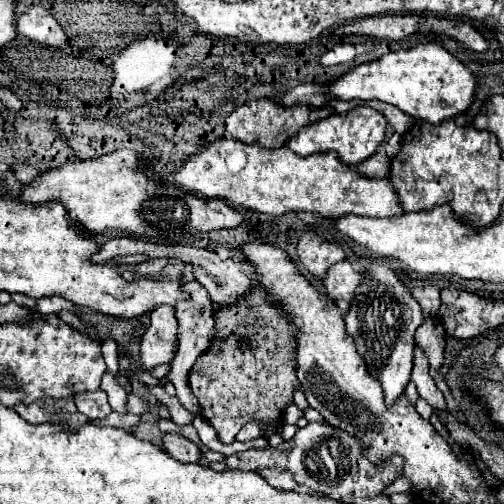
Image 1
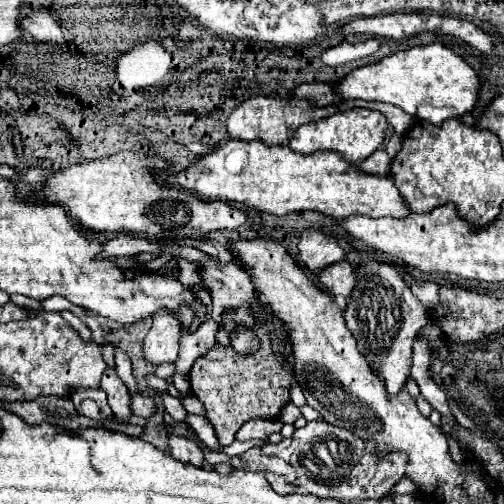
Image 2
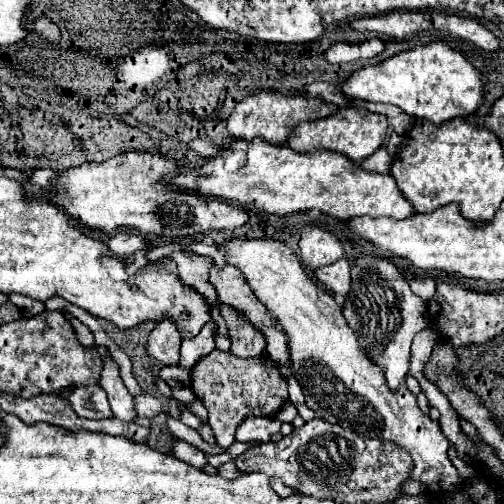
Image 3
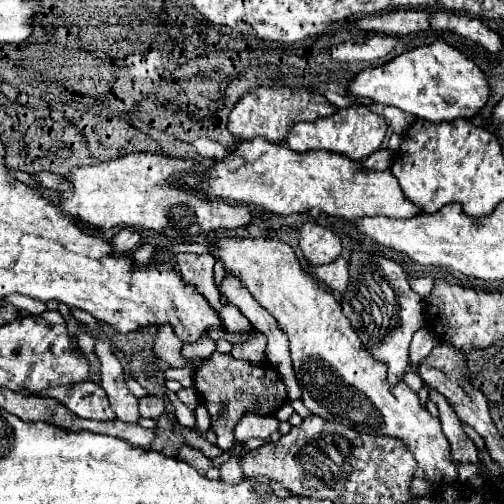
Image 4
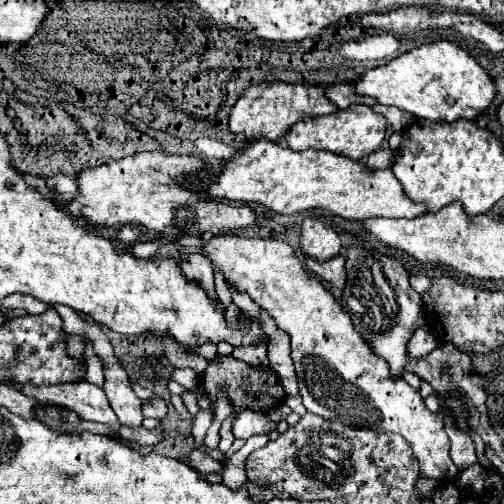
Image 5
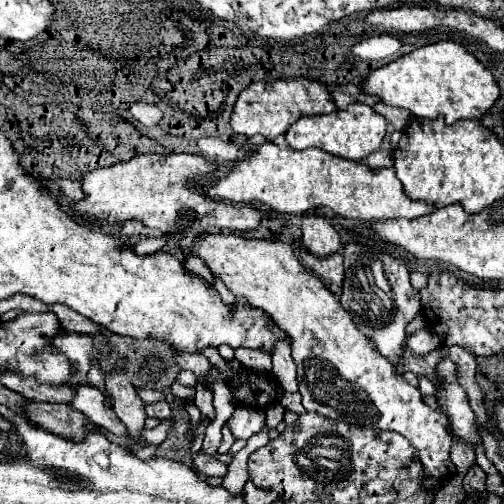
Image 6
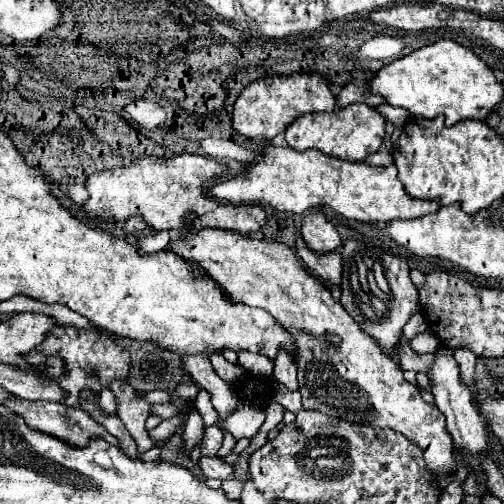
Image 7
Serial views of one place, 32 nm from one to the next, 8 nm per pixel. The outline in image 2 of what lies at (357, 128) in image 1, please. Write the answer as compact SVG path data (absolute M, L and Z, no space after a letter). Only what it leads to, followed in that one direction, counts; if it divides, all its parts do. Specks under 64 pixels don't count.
M352 108L352 110L336 112L316 122L302 124L302 128L298 128L292 134L288 146L298 154L312 154L316 150L334 150L334 152L340 152L348 162L360 164L372 152L376 152L378 146L384 142L386 128L388 128L388 122L380 112L374 112L368 108Z

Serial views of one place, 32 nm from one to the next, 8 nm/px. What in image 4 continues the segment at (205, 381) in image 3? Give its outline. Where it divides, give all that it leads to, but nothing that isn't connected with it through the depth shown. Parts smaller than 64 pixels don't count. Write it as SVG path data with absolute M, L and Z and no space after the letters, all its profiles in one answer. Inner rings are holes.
M228 354L222 356L212 356L204 360L204 364L196 370L194 386L198 394L206 400L208 412L212 414L212 426L218 434L218 444L222 452L228 452L234 444L234 426L246 412L256 412L256 414L272 414L276 412L284 402L286 402L286 386L282 384L278 372L270 364L250 364L244 360L234 360ZM220 404L226 404L224 416L220 416Z

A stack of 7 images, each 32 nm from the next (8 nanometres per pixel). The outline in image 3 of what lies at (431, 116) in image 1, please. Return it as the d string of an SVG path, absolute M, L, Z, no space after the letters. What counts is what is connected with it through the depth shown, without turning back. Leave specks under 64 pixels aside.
M432 42L354 72L344 84L344 94L368 102L392 104L410 116L442 124L476 112L484 102L484 82L482 74L460 52L452 50L444 42Z

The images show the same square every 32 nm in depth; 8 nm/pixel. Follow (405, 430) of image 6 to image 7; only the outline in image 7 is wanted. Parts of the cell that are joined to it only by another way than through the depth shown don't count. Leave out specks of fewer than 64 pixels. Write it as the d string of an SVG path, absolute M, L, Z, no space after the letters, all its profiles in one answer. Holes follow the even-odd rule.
M204 228L188 240L174 240L170 248L176 254L180 252L184 260L200 264L234 302L268 310L296 334L298 384L306 410L326 412L356 424L392 428L422 448L424 460L436 476L454 472L452 438L448 436L444 416L440 416L436 406L422 400L420 390L402 378L396 360L384 354L378 342L360 330L358 322L332 298L320 280L304 270L286 244L246 238L232 230ZM330 334L342 338L338 348L328 344Z

